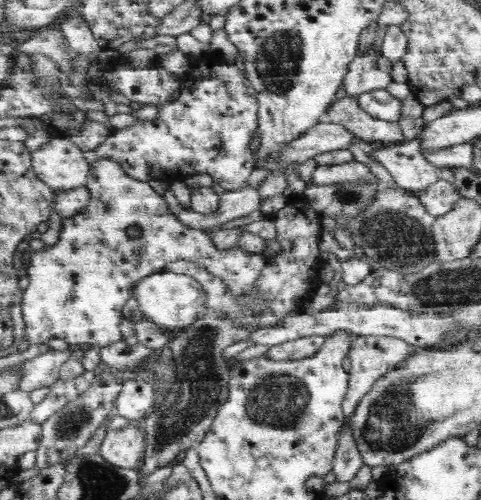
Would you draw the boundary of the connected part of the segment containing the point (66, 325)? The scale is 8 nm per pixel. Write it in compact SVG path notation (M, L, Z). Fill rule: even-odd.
M109 156L100 157L89 164L86 186L93 194L93 201L75 217L63 219L63 231L57 243L46 246L29 257L26 271L29 285L22 299L27 343L42 344L49 339L64 339L71 346L93 344L101 348L118 342L122 337L119 330L119 323L123 319L121 309L132 296L133 287L148 275L163 271L166 263L179 258L195 260L203 264L207 270L221 276L225 284L231 288L233 296L237 296L241 302L247 302L258 312L262 305L260 299L252 295L250 287L266 264L264 256L248 253L241 247L217 249L209 233L183 224L179 216L169 209L164 195L157 193L147 181L138 181L130 177L123 166ZM132 226L141 229L138 237L127 234L127 229Z

